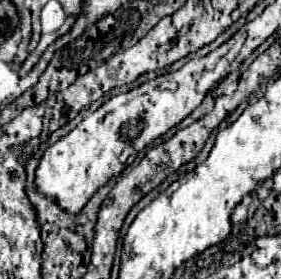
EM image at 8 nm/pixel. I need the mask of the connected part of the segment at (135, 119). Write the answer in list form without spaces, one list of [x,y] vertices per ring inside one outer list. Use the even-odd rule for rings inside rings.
[[[235,38],[203,58],[189,60],[177,72],[157,76],[139,88],[109,98],[93,114],[83,118],[79,126],[75,126],[69,134],[59,138],[43,152],[35,170],[35,188],[43,196],[55,198],[63,210],[71,214],[81,212],[101,186],[105,186],[113,176],[119,176],[123,168],[135,160],[139,150],[177,126],[201,104],[203,96],[195,94],[195,84],[205,70],[213,70],[217,60],[231,50],[233,40]]]

